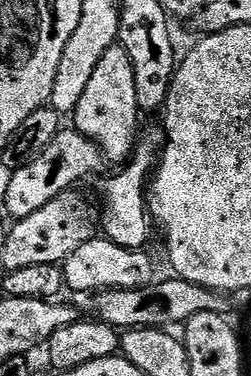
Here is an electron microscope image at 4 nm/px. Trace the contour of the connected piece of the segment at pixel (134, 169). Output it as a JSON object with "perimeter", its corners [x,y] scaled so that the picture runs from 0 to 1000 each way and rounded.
{"perimeter":[[[594,332],[578,340],[578,335],[550,351],[550,367],[546,378],[534,383],[534,404],[522,415],[522,426],[514,436],[502,436],[482,452],[490,452],[470,471],[450,471],[422,481],[418,487],[418,529],[414,535],[402,535],[402,614],[406,622],[434,633],[438,641],[450,649],[486,652],[494,660],[522,662],[526,668],[550,668],[566,665],[586,649],[578,649],[594,636],[594,593],[602,604],[602,582],[590,569],[590,532],[586,532],[586,489],[598,473],[598,465],[606,463],[606,455],[614,452],[614,444],[622,441],[622,434],[629,431],[633,415],[641,402],[653,399],[657,388],[657,348],[653,340],[637,332]]]}

